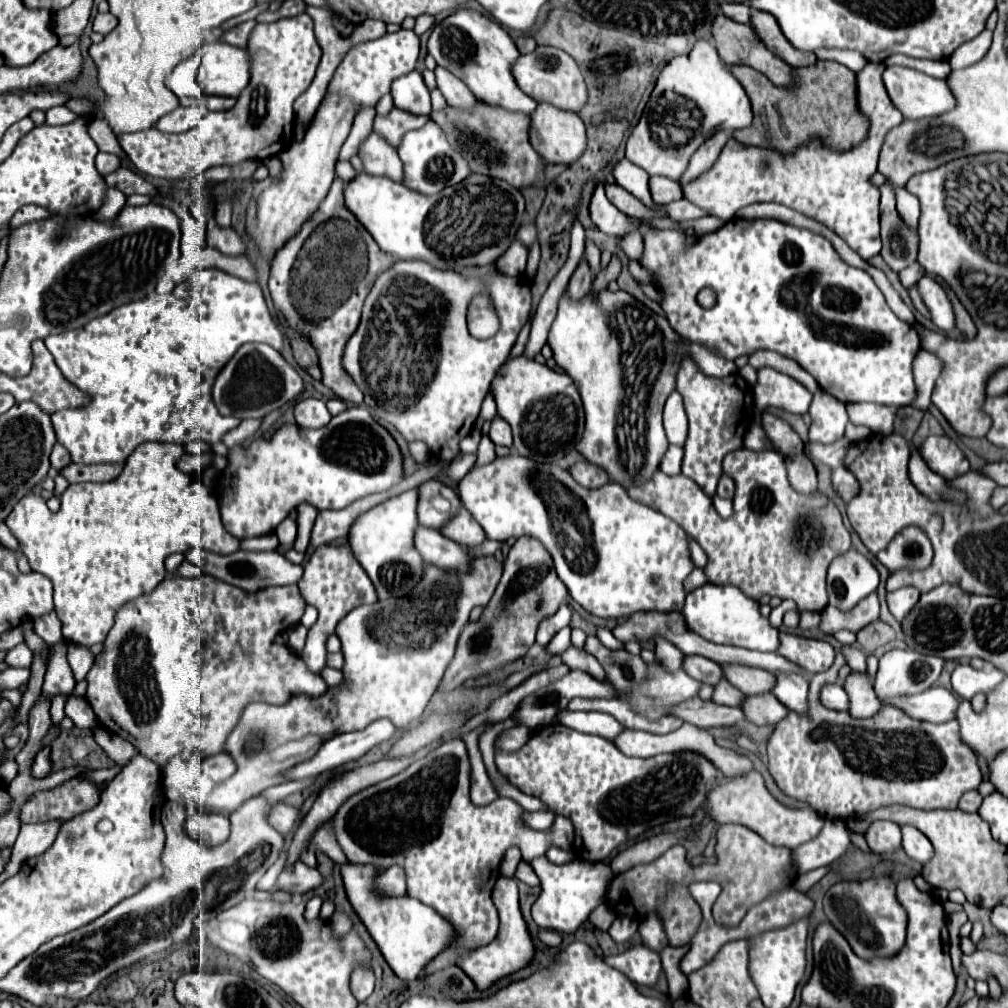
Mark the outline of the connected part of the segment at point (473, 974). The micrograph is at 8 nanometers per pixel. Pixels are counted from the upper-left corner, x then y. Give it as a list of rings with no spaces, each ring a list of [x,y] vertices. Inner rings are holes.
[[[501,876],[497,880],[495,888],[493,888],[493,902],[495,902],[499,918],[501,918],[501,926],[499,926],[497,938],[491,944],[481,946],[481,948],[469,952],[467,956],[463,956],[461,960],[457,960],[457,966],[461,966],[467,972],[467,976],[475,982],[475,986],[479,990],[489,988],[501,976],[517,972],[519,968],[529,964],[529,960],[533,958],[533,942],[531,942],[531,936],[527,932],[527,924],[525,924],[525,920],[521,916],[521,910],[519,910],[517,882],[513,878]]]

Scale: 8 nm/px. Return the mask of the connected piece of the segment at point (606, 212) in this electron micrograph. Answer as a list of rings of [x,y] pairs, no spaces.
[[[597,186],[597,188],[595,188],[595,194],[593,194],[593,198],[591,198],[589,210],[591,210],[591,220],[593,220],[593,224],[595,224],[601,232],[605,232],[605,234],[613,234],[613,236],[623,238],[623,236],[627,236],[627,234],[631,234],[631,232],[641,232],[641,234],[645,234],[645,232],[649,232],[649,230],[655,230],[653,224],[647,224],[647,222],[643,222],[643,220],[639,220],[639,218],[631,218],[631,216],[619,212],[619,210],[607,200],[603,186]]]

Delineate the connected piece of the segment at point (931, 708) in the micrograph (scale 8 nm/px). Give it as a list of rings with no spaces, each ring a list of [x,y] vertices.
[[[931,686],[927,692],[921,692],[919,696],[901,696],[885,700],[885,704],[903,708],[909,716],[917,720],[929,720],[929,722],[947,722],[955,718],[955,710],[959,706],[959,698],[953,696],[945,688]]]

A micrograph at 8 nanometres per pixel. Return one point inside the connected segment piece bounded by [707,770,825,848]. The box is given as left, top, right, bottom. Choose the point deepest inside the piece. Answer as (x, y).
(745, 800)

